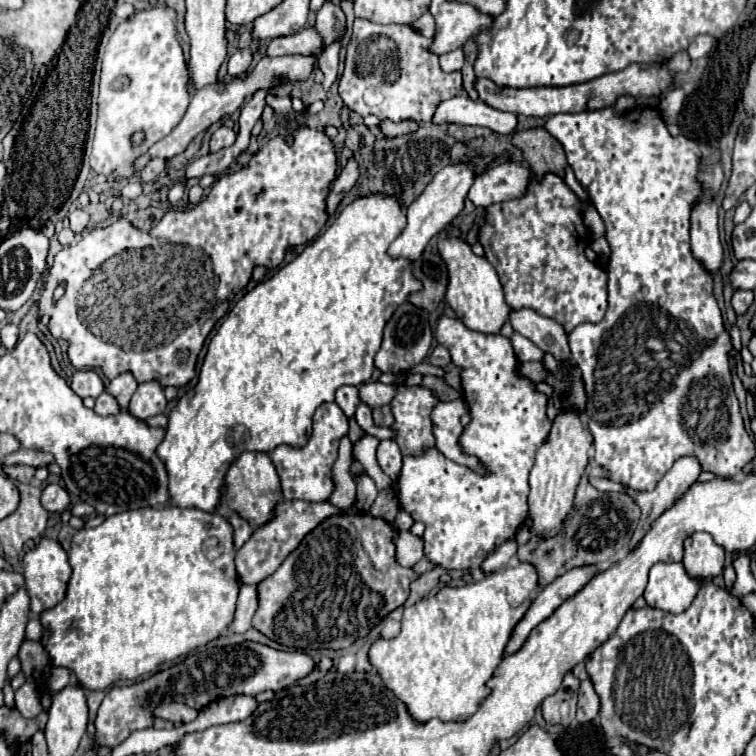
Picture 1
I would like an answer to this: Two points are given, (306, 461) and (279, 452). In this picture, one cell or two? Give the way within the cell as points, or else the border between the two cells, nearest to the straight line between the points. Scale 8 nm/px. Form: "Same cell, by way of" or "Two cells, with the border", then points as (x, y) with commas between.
Same cell, by way of (293, 459)

